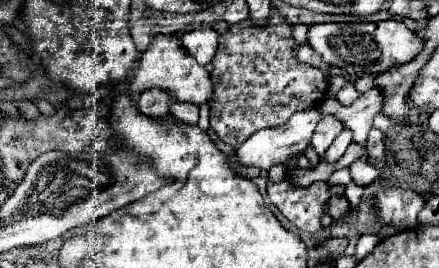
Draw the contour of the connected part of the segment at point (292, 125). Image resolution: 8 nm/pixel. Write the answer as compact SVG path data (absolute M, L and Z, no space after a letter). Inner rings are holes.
M312 106L310 110L302 110L298 114L292 114L292 118L278 126L278 128L270 128L270 130L258 130L256 134L252 134L252 138L248 138L238 150L236 150L236 156L238 156L238 162L240 164L246 164L246 166L258 166L258 168L264 168L268 170L272 164L288 164L288 160L294 156L294 154L304 154L306 146L310 144L310 138L312 138L312 132L316 128L316 124L320 122L320 110L318 106Z

